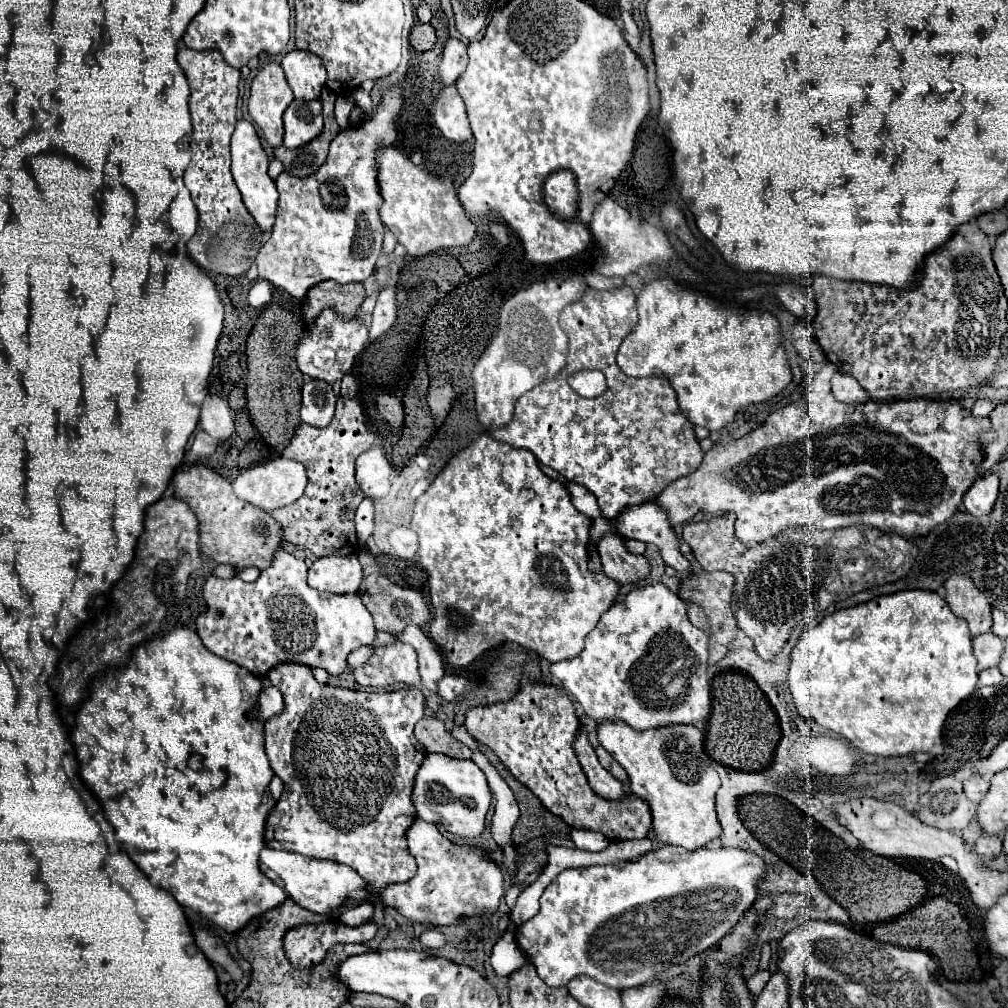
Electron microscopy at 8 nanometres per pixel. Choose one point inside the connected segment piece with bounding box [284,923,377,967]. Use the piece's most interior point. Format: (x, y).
(305, 945)

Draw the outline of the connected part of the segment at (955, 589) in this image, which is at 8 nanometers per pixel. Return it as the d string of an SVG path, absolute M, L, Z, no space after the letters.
M967 575L949 577L943 589L945 601L949 603L951 611L967 621L971 635L991 631L991 607L985 595L981 595L981 591L973 587L973 581L969 581Z

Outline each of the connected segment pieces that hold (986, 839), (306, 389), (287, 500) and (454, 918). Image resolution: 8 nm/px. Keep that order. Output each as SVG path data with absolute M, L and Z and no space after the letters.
M981 835L975 843L975 853L987 859L993 859L1001 853L1001 839L995 835Z
M309 381L303 385L303 403L301 403L301 421L327 427L335 415L335 393L325 381Z
M275 457L267 463L259 463L255 467L249 467L245 471L241 471L237 475L237 479L233 481L233 489L235 495L263 511L273 511L277 507L285 507L295 503L301 495L303 489L307 485L307 475L305 475L305 467L297 461L289 461L285 457Z
M417 819L407 831L407 843L419 869L409 883L397 883L379 893L385 905L397 909L409 921L429 927L441 927L457 923L461 917L497 911L499 901L505 895L505 875L481 849L451 843L439 833L437 825L423 819Z

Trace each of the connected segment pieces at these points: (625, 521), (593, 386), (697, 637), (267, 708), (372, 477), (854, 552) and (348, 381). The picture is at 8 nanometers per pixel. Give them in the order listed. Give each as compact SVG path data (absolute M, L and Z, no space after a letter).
M655 501L627 507L625 511L621 511L621 515L617 515L611 521L623 537L657 545L663 561L671 565L675 571L689 571L689 561L679 551L679 539L669 523L667 511L659 507Z
M599 370L577 371L569 375L567 383L575 393L585 398L597 397L607 389L605 375Z
M655 583L633 589L625 601L605 611L597 627L585 637L585 649L571 661L551 665L551 675L565 691L577 697L585 713L599 721L623 719L635 729L655 729L671 723L695 725L711 711L711 685L707 677L707 635L691 625L685 603L665 585Z
M265 687L259 695L259 709L255 711L255 715L261 721L271 719L273 715L277 715L277 711L281 711L283 707L283 695L277 687Z
M379 445L371 447L357 459L357 483L365 497L379 499L389 493L391 487L391 469L389 461L385 459L385 453Z
M723 513L719 517L713 517L711 521L685 525L683 539L691 545L693 555L703 569L729 571L735 577L733 597L731 597L733 615L737 619L739 629L753 639L755 651L765 661L773 659L777 655L775 651L781 651L781 647L787 643L793 627L799 621L803 621L805 617L815 617L831 603L837 603L839 599L847 599L863 589L897 581L899 577L905 575L905 571L913 565L913 559L917 557L915 543L909 543L907 539L903 539L903 535L897 535L897 533L885 535L875 527L863 527L863 531L859 525L847 527L847 529L835 529L835 531L821 531L815 527L793 527L749 549L735 537L733 525L735 525L735 515Z
M347 375L341 379L341 397L347 397L347 399L353 399L357 393L357 383L355 383L355 377Z

